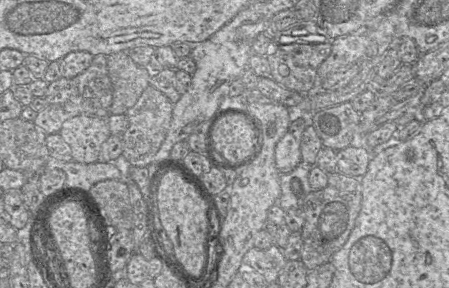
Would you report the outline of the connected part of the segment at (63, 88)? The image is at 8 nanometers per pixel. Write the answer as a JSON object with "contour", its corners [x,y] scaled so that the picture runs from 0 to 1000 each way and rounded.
{"contour":[[[212,191],[203,222],[178,257],[160,271],[136,267],[109,288],[98,340],[105,361],[136,365],[156,392],[156,410],[178,396],[241,406],[252,344],[252,306],[238,243],[238,194]]]}

